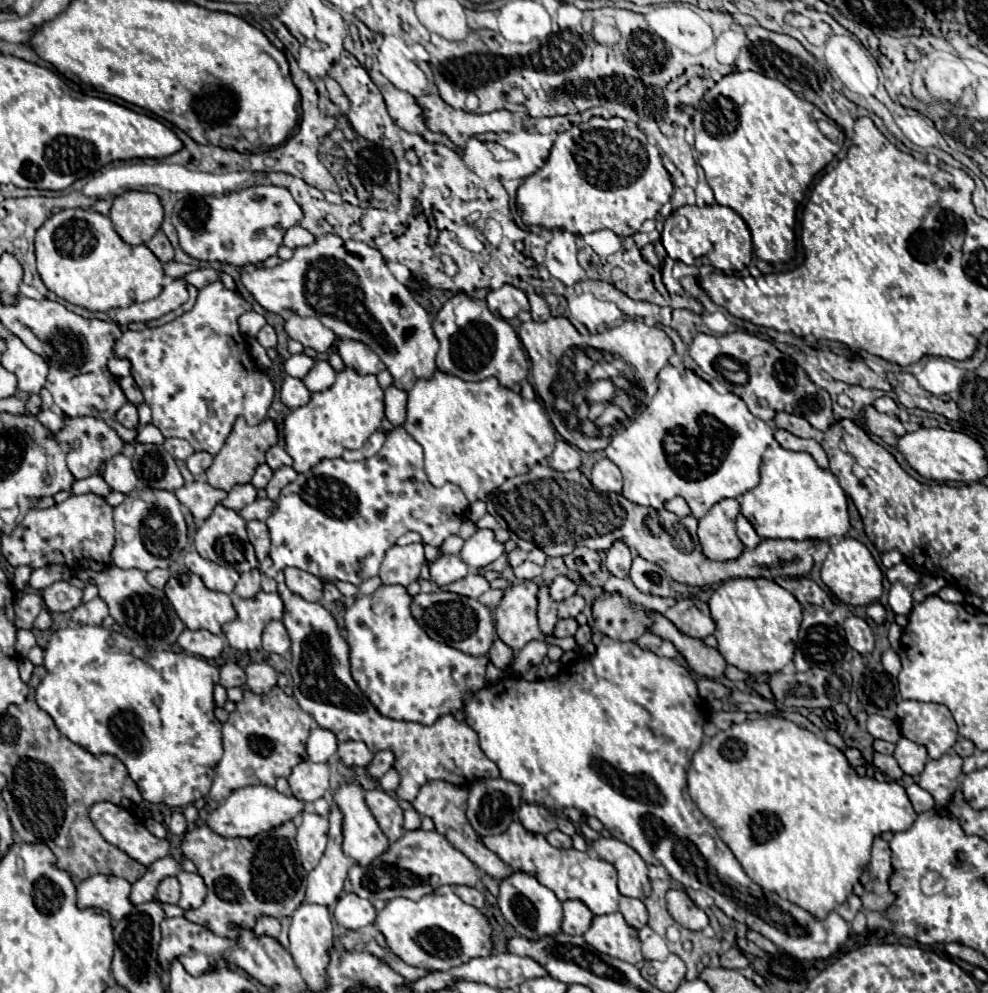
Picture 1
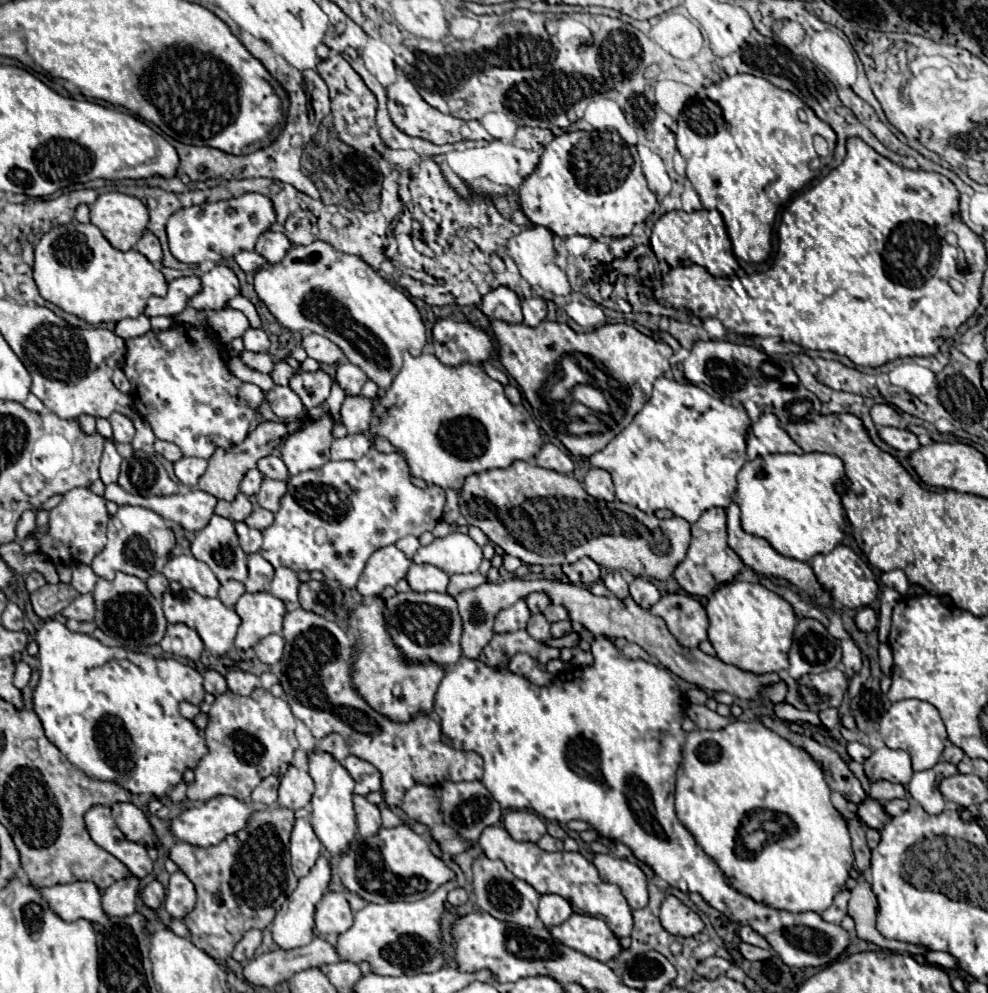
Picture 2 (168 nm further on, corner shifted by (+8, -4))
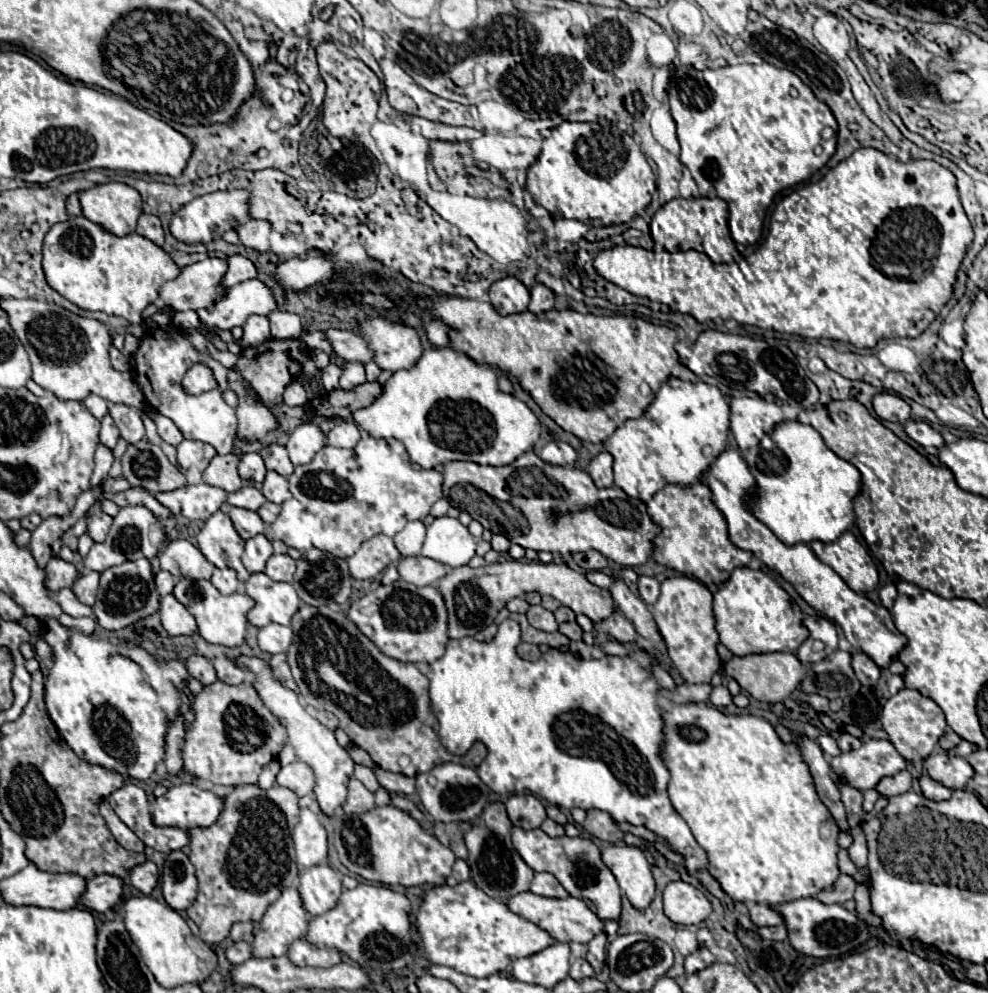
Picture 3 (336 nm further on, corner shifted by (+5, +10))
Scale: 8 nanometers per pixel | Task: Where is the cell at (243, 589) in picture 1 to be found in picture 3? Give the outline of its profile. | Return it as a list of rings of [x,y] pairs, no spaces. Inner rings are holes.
[[[231,568],[215,570],[211,582],[213,582],[215,588],[217,588],[219,592],[223,592],[223,594],[233,594],[233,592],[239,592],[239,590],[241,590],[241,582],[239,582],[235,570],[231,570]]]

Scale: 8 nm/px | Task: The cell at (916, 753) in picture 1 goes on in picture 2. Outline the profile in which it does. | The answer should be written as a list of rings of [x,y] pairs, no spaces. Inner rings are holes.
[[[880,748],[874,750],[872,756],[864,762],[864,774],[870,782],[888,780],[898,784],[908,784],[912,778],[912,766],[908,760],[908,752]]]

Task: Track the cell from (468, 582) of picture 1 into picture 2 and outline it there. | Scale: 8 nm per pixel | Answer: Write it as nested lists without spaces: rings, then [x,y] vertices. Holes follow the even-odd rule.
[[[472,572],[472,574],[456,574],[450,578],[450,586],[448,586],[448,592],[452,596],[460,594],[462,590],[470,590],[470,588],[478,588],[480,584],[488,582],[488,578],[480,572]]]

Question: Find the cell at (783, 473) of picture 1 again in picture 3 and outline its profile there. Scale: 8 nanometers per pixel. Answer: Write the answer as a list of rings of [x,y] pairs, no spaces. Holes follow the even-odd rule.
[[[787,420],[779,424],[767,436],[767,440],[773,444],[771,448],[759,444],[757,448],[745,452],[745,462],[749,464],[749,470],[755,478],[755,490],[759,490],[759,494],[755,494],[755,502],[751,502],[751,510],[755,510],[755,516],[763,524],[767,524],[773,534],[787,546],[809,544],[813,540],[833,542],[835,538],[839,538],[839,534],[847,532],[855,522],[853,498],[861,490],[859,470],[847,460],[839,458],[835,452],[831,452],[813,426],[799,424],[797,420]]]

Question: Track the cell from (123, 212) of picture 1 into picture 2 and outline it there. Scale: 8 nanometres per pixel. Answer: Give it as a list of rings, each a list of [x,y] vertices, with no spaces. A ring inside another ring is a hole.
[[[110,192],[98,196],[90,206],[90,222],[100,228],[114,248],[126,252],[146,232],[148,208],[136,196]]]

